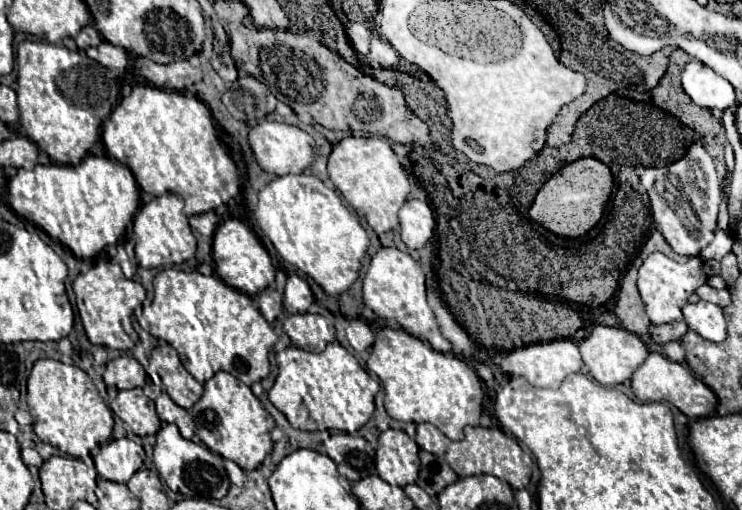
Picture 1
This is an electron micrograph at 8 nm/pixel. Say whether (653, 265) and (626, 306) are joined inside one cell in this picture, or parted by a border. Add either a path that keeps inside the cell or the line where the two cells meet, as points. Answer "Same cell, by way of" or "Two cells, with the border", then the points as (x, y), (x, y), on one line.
Two cells, with the border (639, 291), (639, 293), (641, 294), (641, 299), (644, 301), (645, 304), (646, 314), (649, 316), (652, 326)

